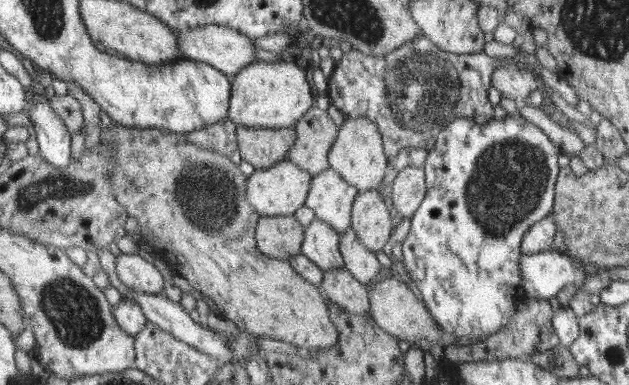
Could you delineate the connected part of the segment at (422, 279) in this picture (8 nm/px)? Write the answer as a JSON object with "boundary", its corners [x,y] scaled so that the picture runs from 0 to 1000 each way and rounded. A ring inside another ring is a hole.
{"boundary":[[[824,301],[800,304],[797,312],[777,312],[773,322],[760,322],[750,306],[733,306],[711,325],[701,351],[696,353],[695,374],[682,392],[676,423],[680,499],[665,551],[653,566],[653,600],[639,634],[641,691],[647,714],[669,758],[672,782],[679,790],[690,829],[719,870],[739,870],[750,881],[771,881],[776,870],[784,873],[797,860],[822,810],[824,756],[833,766],[831,751],[831,649],[830,636],[841,597],[859,574],[874,564],[879,553],[884,512],[884,465],[890,449],[887,434],[887,403],[890,395],[884,377],[874,366],[871,351],[852,330],[849,319]]]}

